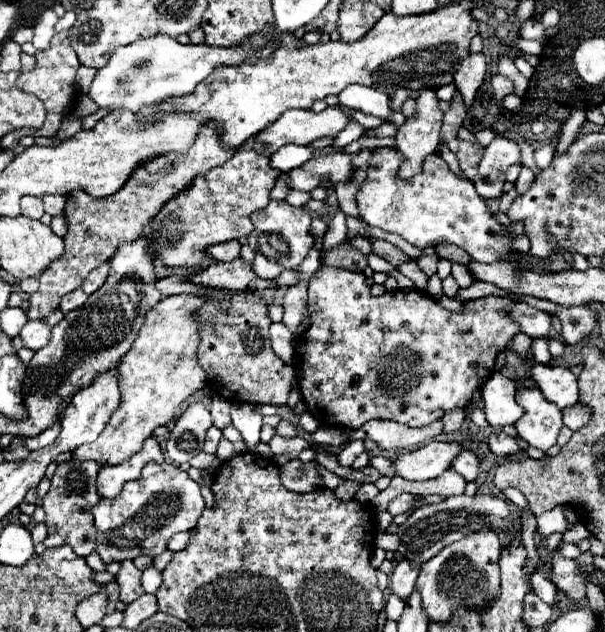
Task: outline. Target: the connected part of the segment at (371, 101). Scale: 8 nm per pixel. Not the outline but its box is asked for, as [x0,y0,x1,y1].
[338,85,406,127]

